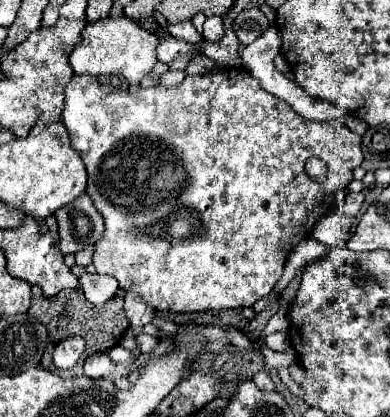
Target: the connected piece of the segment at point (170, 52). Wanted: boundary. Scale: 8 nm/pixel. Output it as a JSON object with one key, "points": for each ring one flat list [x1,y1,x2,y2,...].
{"points":[[167,34,165,38,161,38,161,42,159,42,159,46,157,46,157,56,159,56,161,62,169,64,169,62,173,62,173,58,175,58,179,52,181,52,181,56,193,58,193,56,195,56,193,50,195,50,193,44,183,42,183,40,177,40,177,38,173,38,173,36]]}

